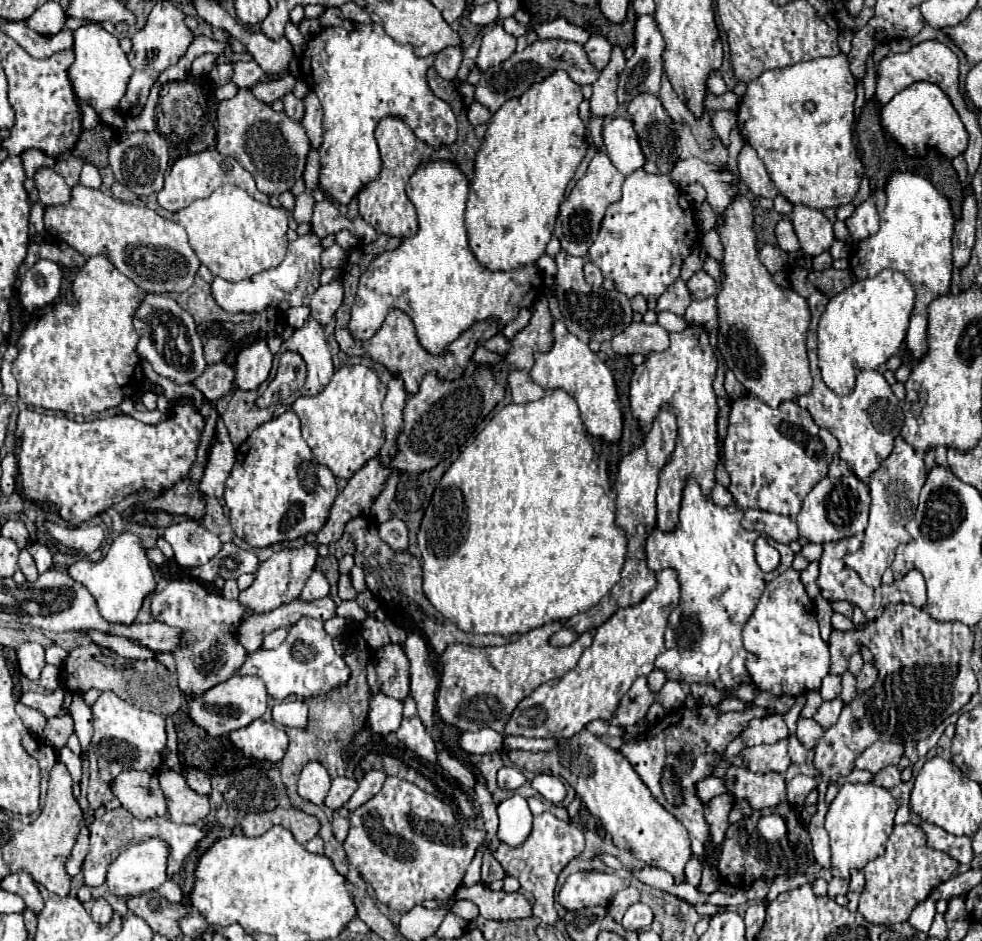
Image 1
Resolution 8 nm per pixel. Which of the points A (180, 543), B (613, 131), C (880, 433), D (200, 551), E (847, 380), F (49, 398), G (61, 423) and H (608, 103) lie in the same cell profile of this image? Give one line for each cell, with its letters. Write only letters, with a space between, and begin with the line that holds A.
A D
B
C
E
F
G
H

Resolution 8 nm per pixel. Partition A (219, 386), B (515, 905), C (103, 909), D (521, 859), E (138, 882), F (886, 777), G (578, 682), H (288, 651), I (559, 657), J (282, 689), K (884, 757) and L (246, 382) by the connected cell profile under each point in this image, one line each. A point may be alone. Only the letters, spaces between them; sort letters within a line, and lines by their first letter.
A
B
C
D
E
F
G
H J
I
K
L

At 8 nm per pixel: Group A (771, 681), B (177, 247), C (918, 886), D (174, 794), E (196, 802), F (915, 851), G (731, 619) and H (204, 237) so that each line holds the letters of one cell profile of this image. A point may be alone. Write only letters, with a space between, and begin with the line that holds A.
A
B
C F
D E
G
H

